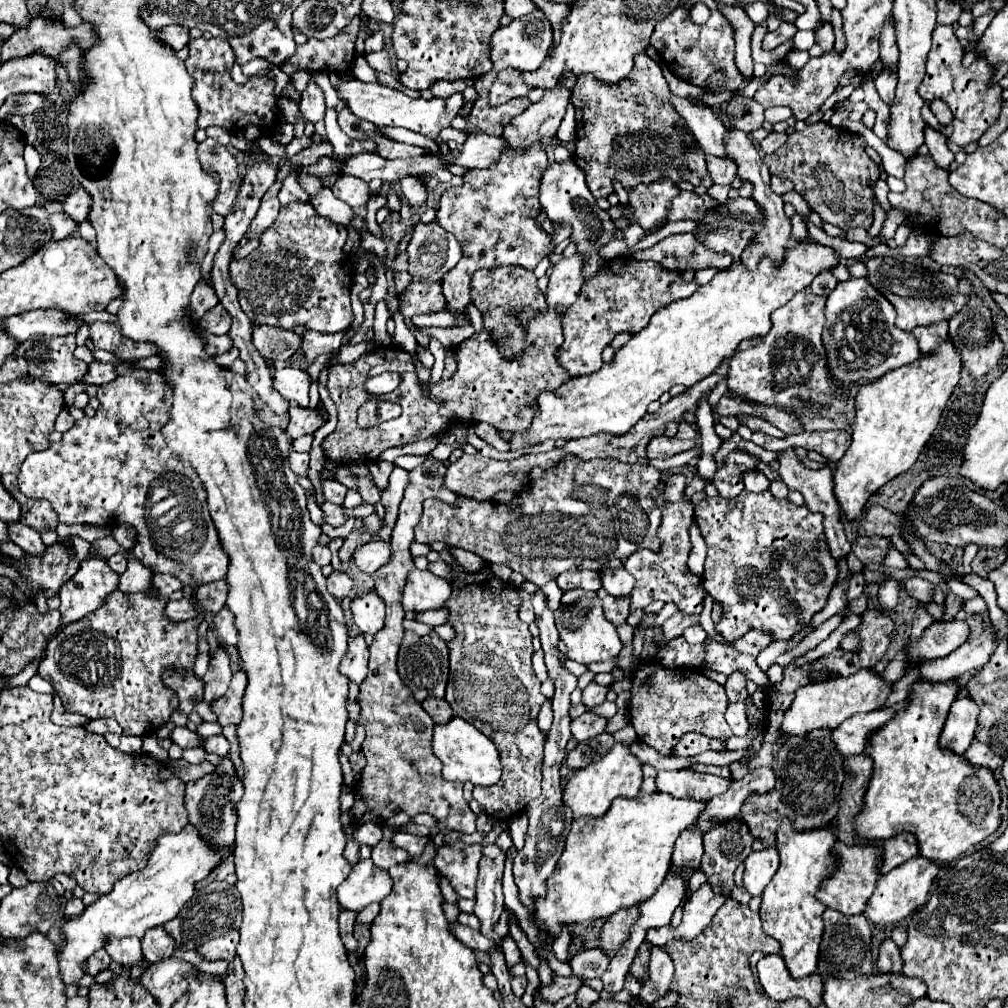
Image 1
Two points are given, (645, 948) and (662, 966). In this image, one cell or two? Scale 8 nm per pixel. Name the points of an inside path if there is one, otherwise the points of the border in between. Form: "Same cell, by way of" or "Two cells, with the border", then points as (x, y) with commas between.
Two cells, with the border (643, 985), (645, 985), (647, 983), (647, 980), (649, 979), (650, 953), (654, 945)

